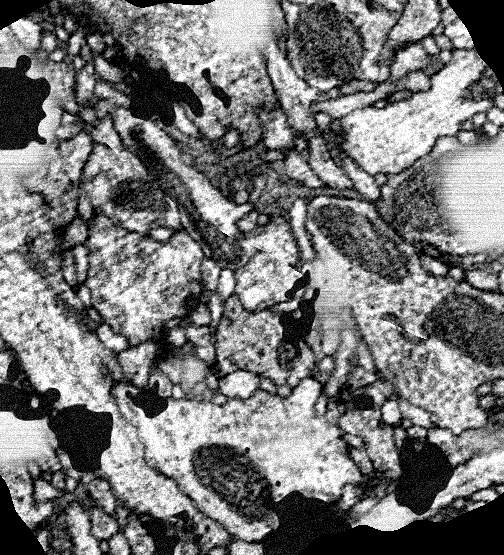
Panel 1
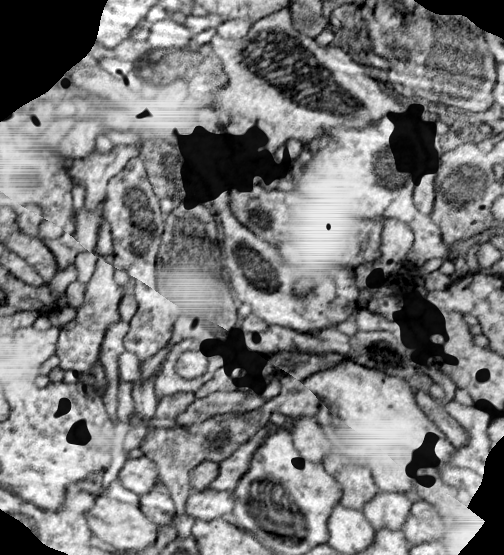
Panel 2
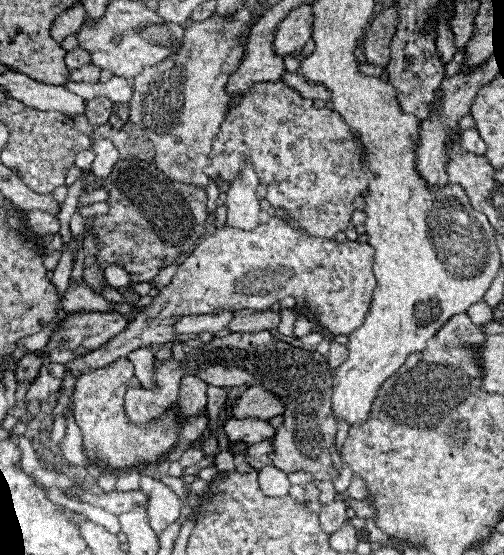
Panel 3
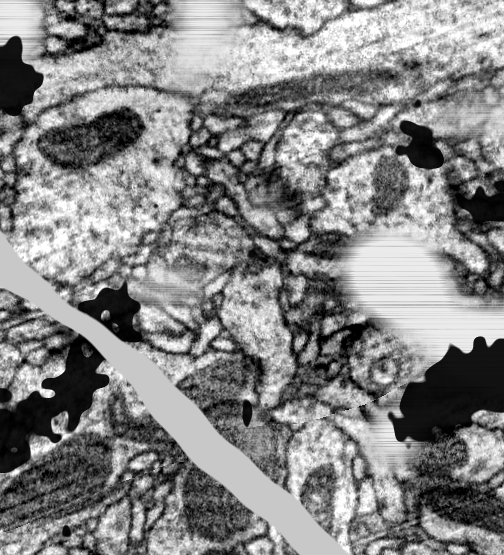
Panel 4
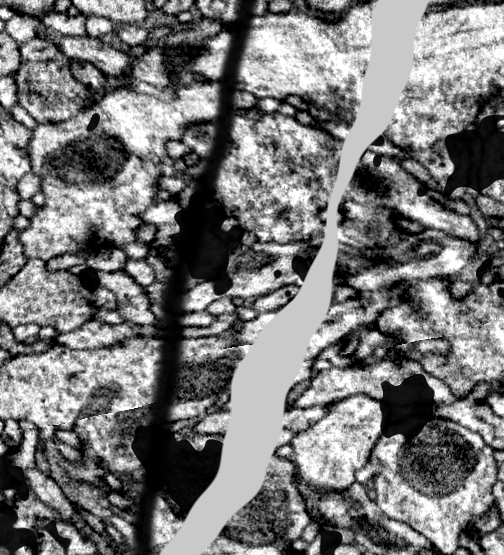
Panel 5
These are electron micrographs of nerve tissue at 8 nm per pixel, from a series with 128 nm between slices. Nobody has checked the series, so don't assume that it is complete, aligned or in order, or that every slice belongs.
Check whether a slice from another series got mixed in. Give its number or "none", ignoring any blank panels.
2

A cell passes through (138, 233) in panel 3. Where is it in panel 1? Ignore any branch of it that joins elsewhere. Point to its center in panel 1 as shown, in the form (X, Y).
(264, 342)

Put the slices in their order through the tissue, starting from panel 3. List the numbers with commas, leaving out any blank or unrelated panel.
3, 5, 1, 4

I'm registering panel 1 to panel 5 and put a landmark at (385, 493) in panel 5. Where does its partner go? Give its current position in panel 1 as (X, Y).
(376, 74)

